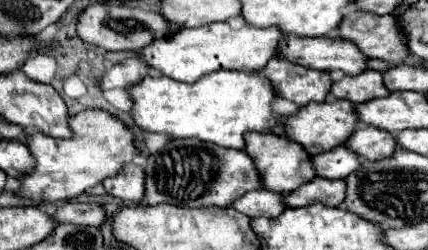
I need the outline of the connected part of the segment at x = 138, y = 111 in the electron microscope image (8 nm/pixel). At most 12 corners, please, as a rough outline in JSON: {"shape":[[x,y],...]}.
{"shape":[[264,76],[128,86],[148,132],[244,148],[278,124]]}

